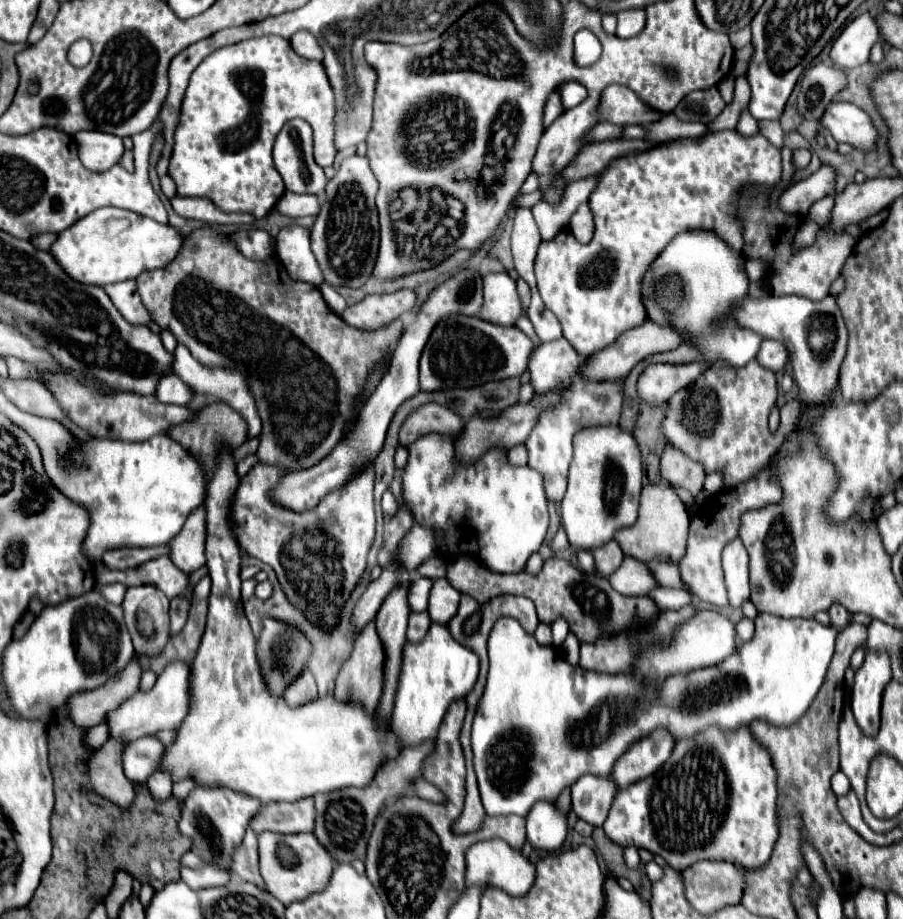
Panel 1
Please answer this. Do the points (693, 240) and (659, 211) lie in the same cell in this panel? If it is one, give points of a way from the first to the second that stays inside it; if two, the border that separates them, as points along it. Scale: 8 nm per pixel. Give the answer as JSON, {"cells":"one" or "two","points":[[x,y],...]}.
{"cells":"two","points":[[656,261],[657,257],[665,250],[665,247],[677,235],[685,231],[712,231],[720,238],[724,238],[732,246],[732,250]]}

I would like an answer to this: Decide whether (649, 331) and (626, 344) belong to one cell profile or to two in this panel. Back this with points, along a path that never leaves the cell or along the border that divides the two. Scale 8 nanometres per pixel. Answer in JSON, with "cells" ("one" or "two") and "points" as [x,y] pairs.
{"cells":"one","points":[[638,340]]}

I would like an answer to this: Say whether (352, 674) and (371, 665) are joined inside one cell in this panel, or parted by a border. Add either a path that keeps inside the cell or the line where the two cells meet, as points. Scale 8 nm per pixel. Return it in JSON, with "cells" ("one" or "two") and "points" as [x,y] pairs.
{"cells":"one","points":[[358,679]]}

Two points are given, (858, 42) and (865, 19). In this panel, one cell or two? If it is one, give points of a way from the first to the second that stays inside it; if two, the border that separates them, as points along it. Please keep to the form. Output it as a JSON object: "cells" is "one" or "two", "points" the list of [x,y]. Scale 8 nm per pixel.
{"cells":"one","points":[[858,31]]}

